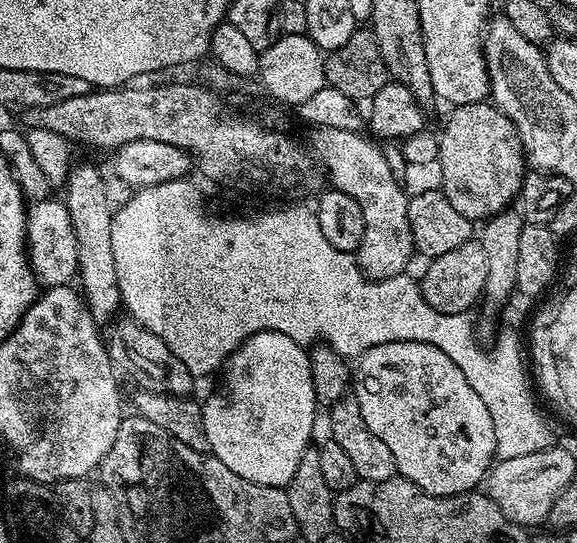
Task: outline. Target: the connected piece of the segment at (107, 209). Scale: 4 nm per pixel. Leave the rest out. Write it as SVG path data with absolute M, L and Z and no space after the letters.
M79 164L71 173L65 176L67 182L67 196L65 203L71 212L71 221L75 227L75 241L79 244L79 271L77 273L78 283L83 283L81 295L87 301L87 308L96 324L106 325L106 320L115 316L115 311L120 311L123 303L123 295L117 282L117 266L113 266L113 242L111 241L111 218L113 215L113 204L107 201L107 192L103 189L103 176L91 164Z

